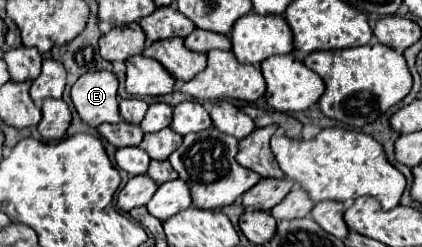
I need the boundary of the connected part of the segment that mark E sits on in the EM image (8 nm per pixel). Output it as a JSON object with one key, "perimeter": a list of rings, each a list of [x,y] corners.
{"perimeter":[[[89,72],[81,76],[71,88],[71,100],[81,120],[95,128],[105,122],[121,122],[117,88],[119,80],[113,72]]]}

